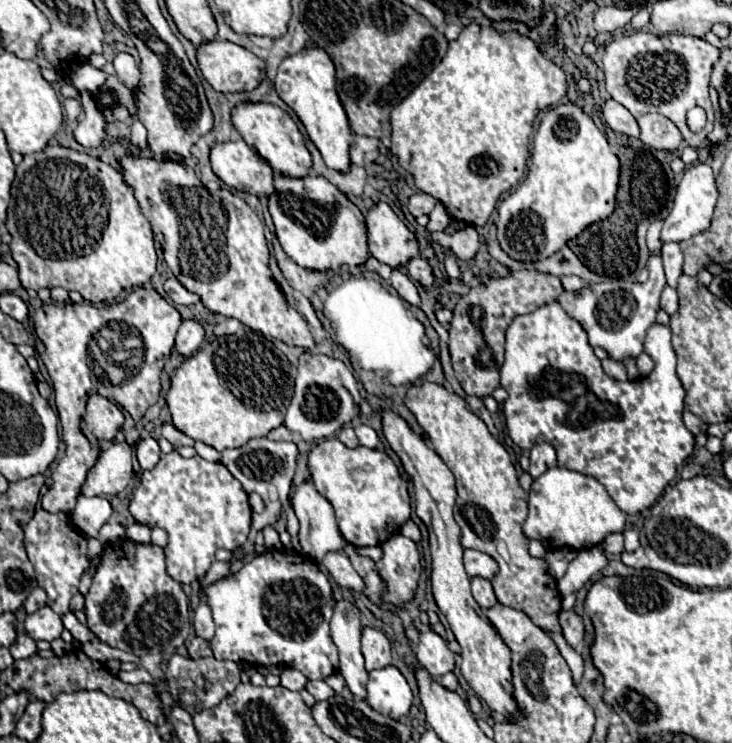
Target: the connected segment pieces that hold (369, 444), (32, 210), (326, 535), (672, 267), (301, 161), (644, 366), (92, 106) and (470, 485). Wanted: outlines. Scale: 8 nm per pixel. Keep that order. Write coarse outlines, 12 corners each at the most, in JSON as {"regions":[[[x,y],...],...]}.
{"regions":[[[356,426],[360,446],[378,448],[380,438],[370,426]],[[48,144],[6,228],[26,290],[114,302],[156,272],[122,174]],[[304,480],[292,506],[304,556],[346,546],[332,504]],[[676,242],[662,246],[668,286],[682,274],[682,250]],[[238,104],[232,124],[272,170],[304,178],[312,156],[272,104]],[[646,352],[636,358],[640,376],[648,376],[654,362]],[[99,91],[81,92],[84,118],[74,138],[86,148],[104,140],[106,120],[96,106]],[[444,386],[406,406],[456,478],[462,546],[498,562],[498,602],[562,632],[562,598],[522,532],[506,448]]]}

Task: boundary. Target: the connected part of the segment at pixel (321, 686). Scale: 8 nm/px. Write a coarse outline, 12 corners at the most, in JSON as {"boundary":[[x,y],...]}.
{"boundary":[[308,682],[306,690],[320,702],[334,696],[334,690],[322,682]]}

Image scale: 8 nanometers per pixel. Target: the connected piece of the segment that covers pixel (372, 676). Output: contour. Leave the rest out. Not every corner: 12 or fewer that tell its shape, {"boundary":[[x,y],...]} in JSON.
{"boundary":[[398,668],[368,672],[366,702],[400,720],[412,690]]}

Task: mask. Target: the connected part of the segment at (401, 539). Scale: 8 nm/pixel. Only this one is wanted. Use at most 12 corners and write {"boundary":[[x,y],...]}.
{"boundary":[[396,534],[382,544],[384,602],[412,600],[422,570],[418,548]]}

